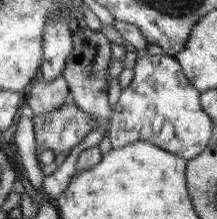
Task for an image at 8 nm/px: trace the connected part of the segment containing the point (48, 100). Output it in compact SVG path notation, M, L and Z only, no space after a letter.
M58 76L56 80L46 82L44 78L38 78L36 85L25 98L35 114L50 114L62 106L72 102L70 89L66 79Z

